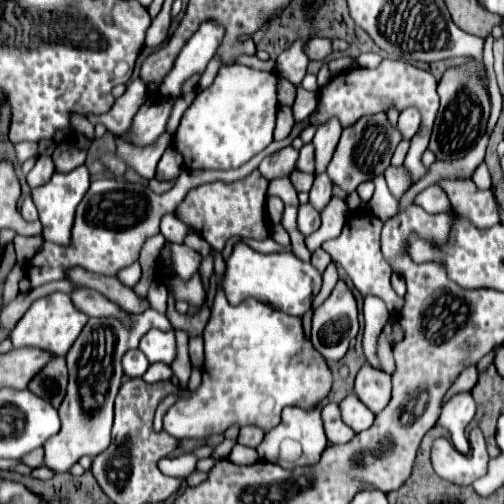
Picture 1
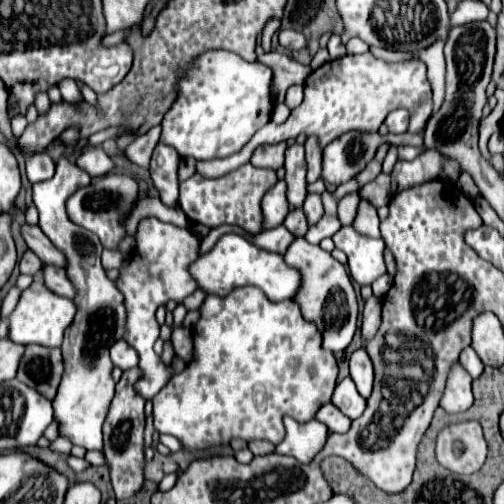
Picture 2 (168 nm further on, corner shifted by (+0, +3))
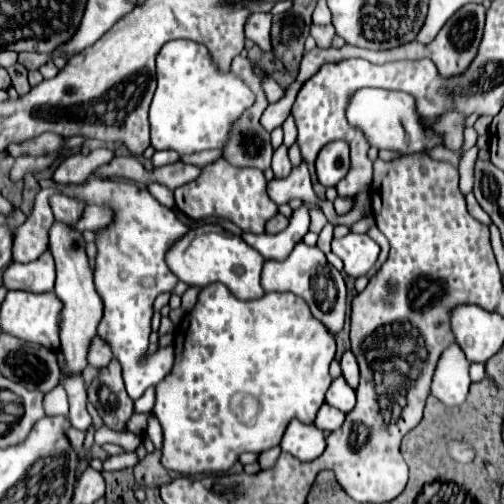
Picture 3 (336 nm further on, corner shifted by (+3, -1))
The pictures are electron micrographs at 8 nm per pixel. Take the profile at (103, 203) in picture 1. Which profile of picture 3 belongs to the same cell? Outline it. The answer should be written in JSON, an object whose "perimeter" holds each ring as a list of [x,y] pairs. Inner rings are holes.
{"perimeter":[[[57,194],[51,198],[51,208],[53,208],[55,218],[65,224],[77,224],[79,218],[83,216],[85,206],[87,202],[71,198],[71,196],[63,196],[63,194]]]}

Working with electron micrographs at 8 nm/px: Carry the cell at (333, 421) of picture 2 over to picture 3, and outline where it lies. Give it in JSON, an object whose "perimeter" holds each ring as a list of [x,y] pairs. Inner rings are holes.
{"perimeter":[[[323,404],[317,412],[317,418],[315,418],[315,426],[323,432],[333,432],[333,430],[339,430],[345,422],[345,414],[329,404]]]}

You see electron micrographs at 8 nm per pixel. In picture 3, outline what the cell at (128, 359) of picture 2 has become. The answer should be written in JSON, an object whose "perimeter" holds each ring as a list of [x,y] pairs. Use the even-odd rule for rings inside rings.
{"perimeter":[[[101,338],[93,340],[93,348],[89,348],[89,364],[95,368],[107,368],[111,360],[115,360],[115,354],[109,344],[105,344]]]}

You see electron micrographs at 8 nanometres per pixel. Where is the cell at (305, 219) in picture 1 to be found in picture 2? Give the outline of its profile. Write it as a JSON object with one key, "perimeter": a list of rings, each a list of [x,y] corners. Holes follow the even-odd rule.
{"perimeter":[[[300,208],[296,210],[290,210],[288,216],[284,218],[284,226],[294,234],[294,236],[304,236],[306,230],[308,230],[308,222],[306,222],[306,216]]]}

